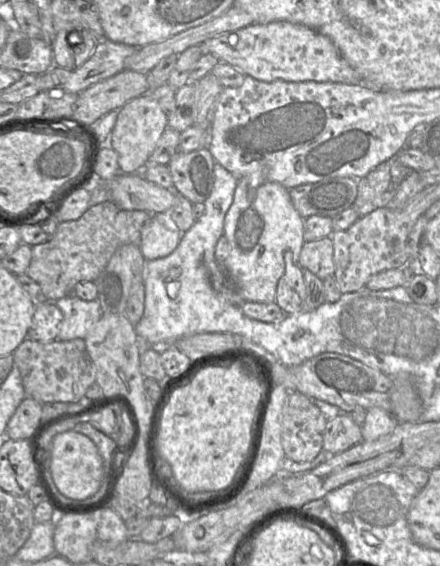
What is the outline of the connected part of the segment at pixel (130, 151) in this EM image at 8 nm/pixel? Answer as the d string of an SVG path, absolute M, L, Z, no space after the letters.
M148 94L133 98L124 104L111 134L112 148L118 155L119 171L126 174L141 171L147 165L150 155L167 127L167 113Z

